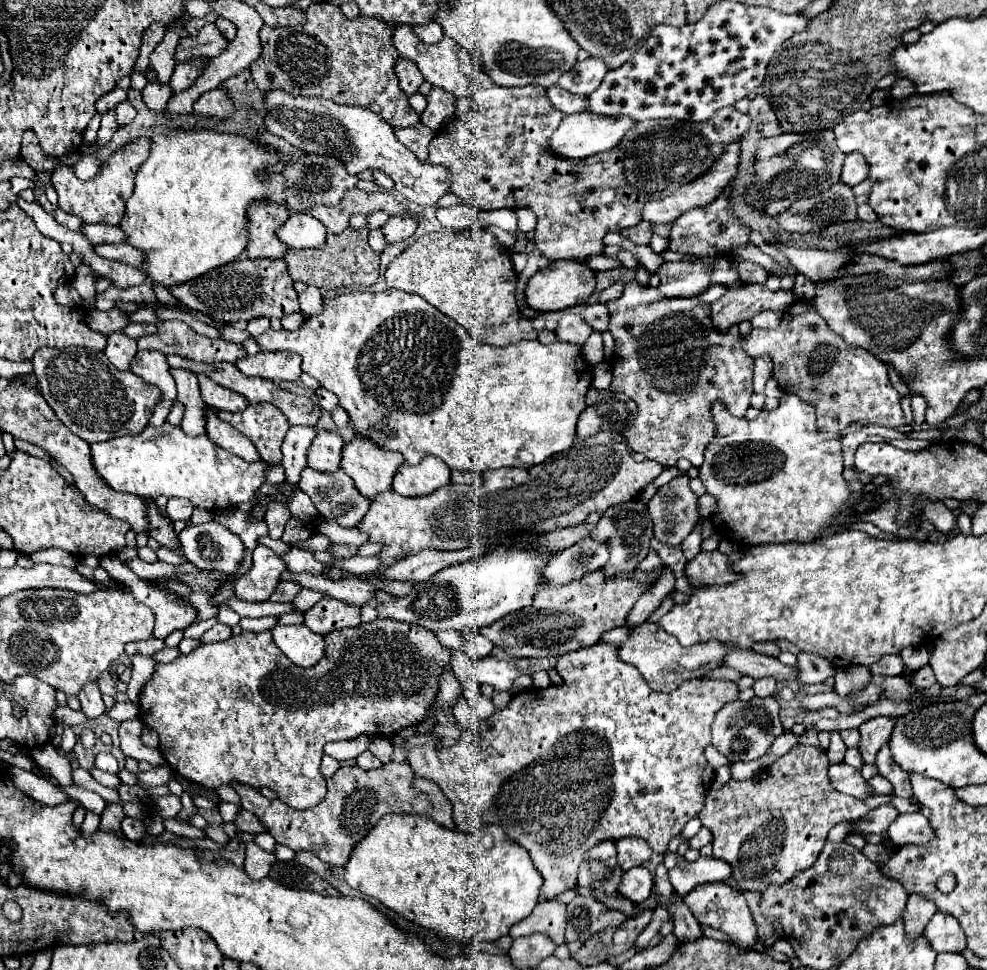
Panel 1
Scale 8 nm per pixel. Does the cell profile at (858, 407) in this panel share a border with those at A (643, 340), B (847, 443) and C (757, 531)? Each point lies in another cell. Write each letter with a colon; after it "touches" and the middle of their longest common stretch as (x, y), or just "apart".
A: touches (745, 351)
B: touches (879, 425)
C: touches (815, 413)

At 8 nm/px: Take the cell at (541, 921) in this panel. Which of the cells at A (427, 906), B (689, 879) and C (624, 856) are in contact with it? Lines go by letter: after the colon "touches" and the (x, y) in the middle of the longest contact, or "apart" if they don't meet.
A: touches (523, 918)
B: apart
C: apart

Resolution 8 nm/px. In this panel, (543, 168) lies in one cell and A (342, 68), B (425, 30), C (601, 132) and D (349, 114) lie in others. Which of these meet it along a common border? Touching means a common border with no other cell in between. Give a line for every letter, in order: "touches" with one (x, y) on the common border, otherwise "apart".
A: touches (394, 43)
B: touches (421, 40)
C: touches (567, 158)
D: touches (446, 168)

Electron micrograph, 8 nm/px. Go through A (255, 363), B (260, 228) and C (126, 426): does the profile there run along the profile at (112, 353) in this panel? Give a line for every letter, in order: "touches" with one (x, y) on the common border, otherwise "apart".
A: apart
B: apart
C: touches (114, 364)

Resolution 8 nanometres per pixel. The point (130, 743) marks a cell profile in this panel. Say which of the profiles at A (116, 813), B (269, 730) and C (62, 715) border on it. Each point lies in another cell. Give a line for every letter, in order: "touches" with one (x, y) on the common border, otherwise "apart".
A: apart
B: touches (161, 754)
C: apart

